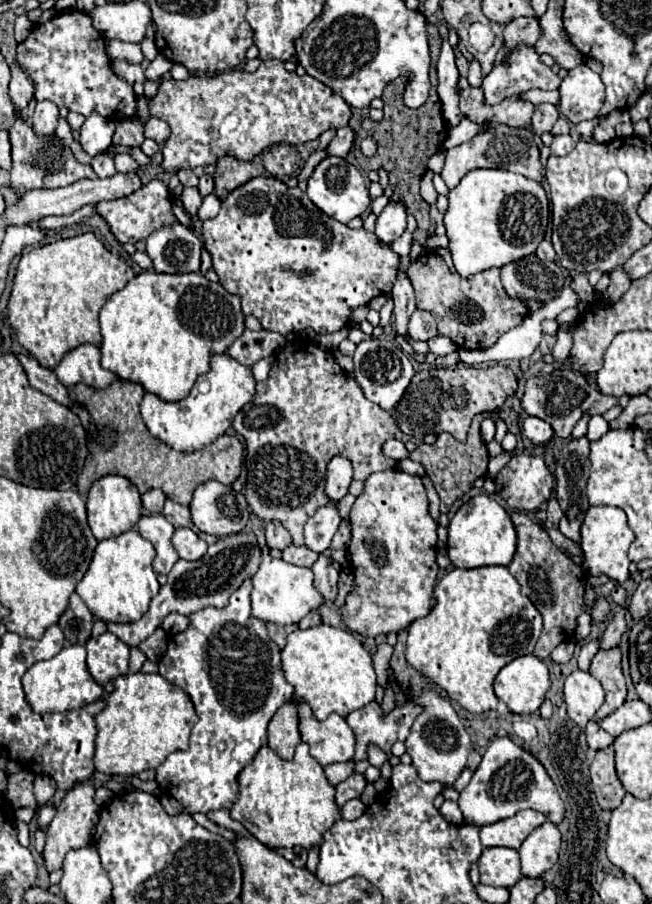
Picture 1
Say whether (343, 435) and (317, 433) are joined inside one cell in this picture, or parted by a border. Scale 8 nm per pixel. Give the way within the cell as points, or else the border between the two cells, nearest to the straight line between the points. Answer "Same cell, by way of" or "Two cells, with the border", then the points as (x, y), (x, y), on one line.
Same cell, by way of (330, 431)

